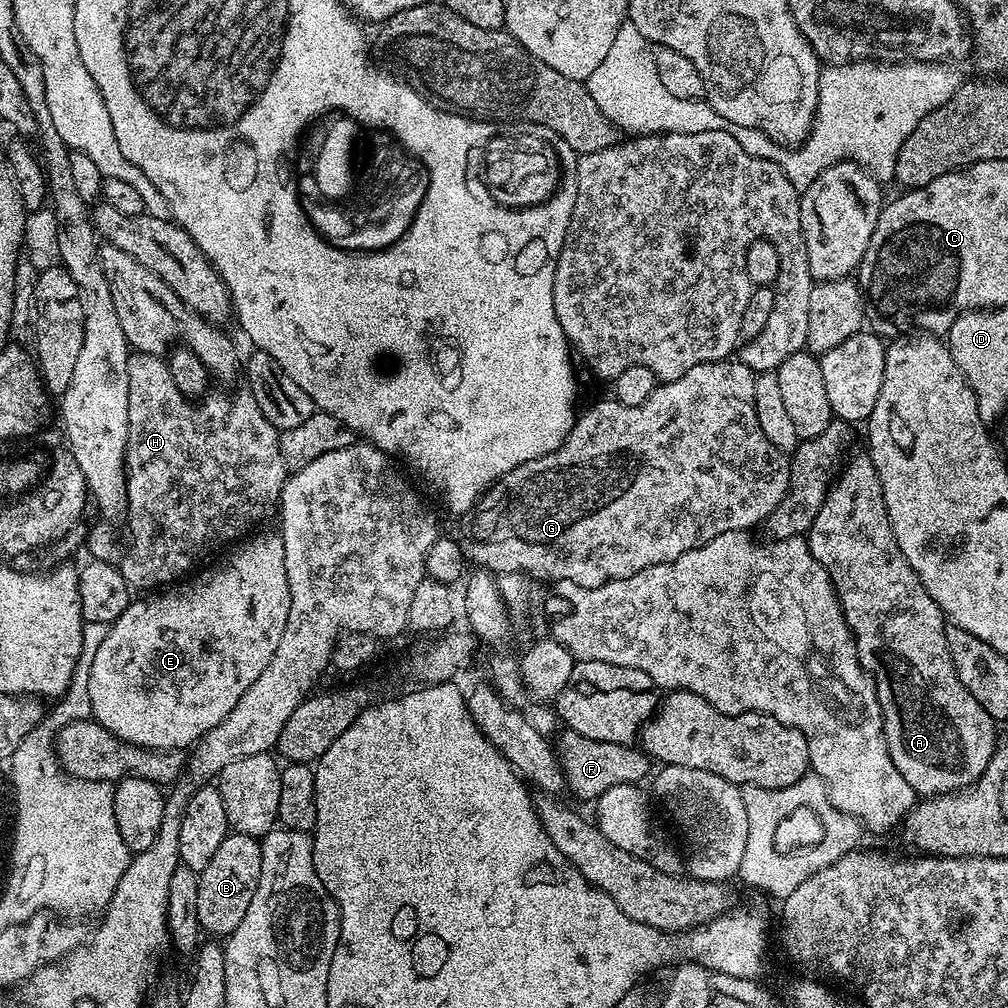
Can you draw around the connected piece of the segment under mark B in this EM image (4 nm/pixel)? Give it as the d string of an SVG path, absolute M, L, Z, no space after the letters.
M229 831L226 838L222 838L222 846L210 858L210 863L198 873L200 881L198 882L198 922L209 937L227 938L232 935L234 930L238 930L242 918L246 918L246 909L250 907L250 901L254 899L254 890L258 890L258 882L262 874L262 850L260 849L260 840L250 834Z

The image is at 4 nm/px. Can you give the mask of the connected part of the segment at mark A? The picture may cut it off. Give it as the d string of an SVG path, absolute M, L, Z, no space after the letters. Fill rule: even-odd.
M861 454L857 460L850 460L843 465L842 471L833 480L832 488L826 494L826 502L822 506L822 510L818 510L818 518L814 518L810 530L806 533L810 554L814 554L814 558L818 558L818 562L822 562L822 566L830 574L836 596L840 599L842 614L846 618L853 636L856 637L856 653L860 659L860 665L871 676L872 683L876 686L876 697L884 715L884 737L890 750L890 758L894 758L894 766L898 766L898 774L902 774L902 778L906 778L906 782L910 782L917 797L946 796L949 792L958 792L961 788L969 788L971 784L975 784L979 780L981 774L986 770L986 766L996 754L998 747L996 728L998 728L998 724L990 714L986 714L986 710L982 710L982 706L978 706L978 698L974 698L974 694L970 694L970 690L966 690L966 686L962 686L962 682L954 670L954 662L950 658L950 650L946 642L944 611L934 602L934 598L930 598L926 586L922 586L918 574L910 566L910 562L906 562L906 554L902 554L902 550L894 538L894 530L888 517L888 507L882 494L880 475L876 473L875 466L873 466L871 459L864 454Z

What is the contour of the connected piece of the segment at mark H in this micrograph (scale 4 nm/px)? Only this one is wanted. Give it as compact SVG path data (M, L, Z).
M133 351L128 358L128 449L124 455L124 466L128 469L128 553L119 560L120 548L116 545L116 536L111 532L109 525L100 522L100 525L88 536L88 556L93 560L118 561L120 573L127 578L133 589L148 588L144 590L160 590L171 586L181 578L187 577L197 567L199 560L207 561L211 552L219 553L223 544L231 545L241 538L247 537L253 531L252 524L256 524L268 511L277 507L280 491L284 489L286 479L286 465L282 458L280 445L280 429L273 426L258 410L258 402L254 402L252 393L247 390L241 392L215 392L209 391L203 398L193 402L189 397L183 396L174 386L174 378L170 378L167 363L161 357L151 356L145 352Z

